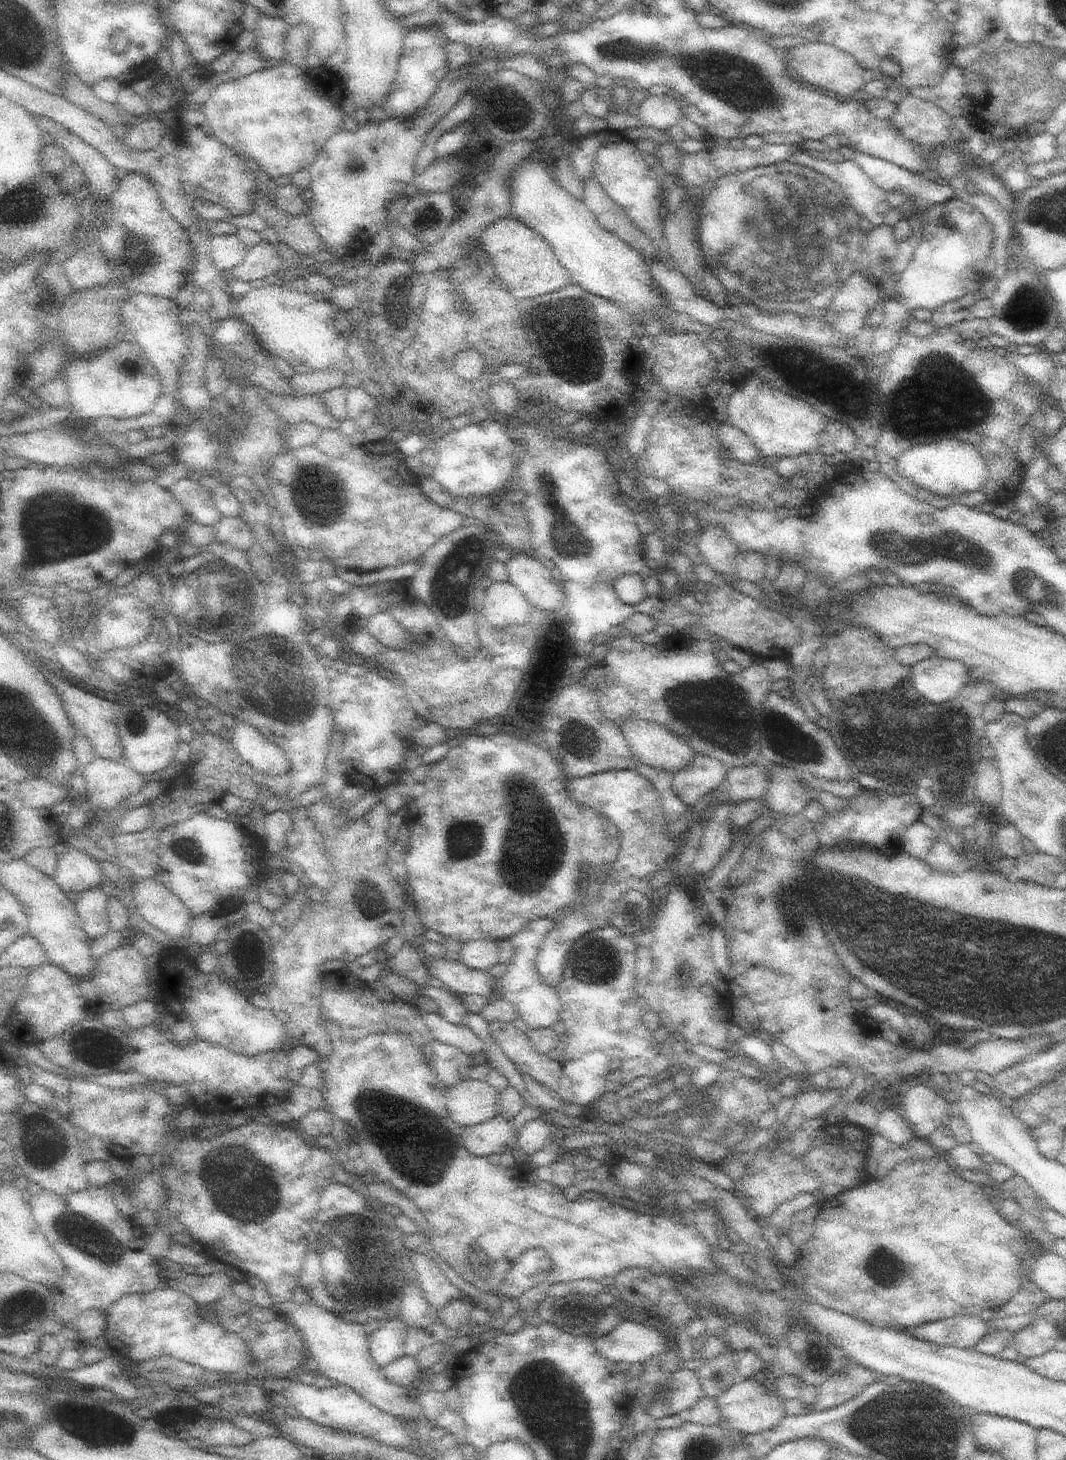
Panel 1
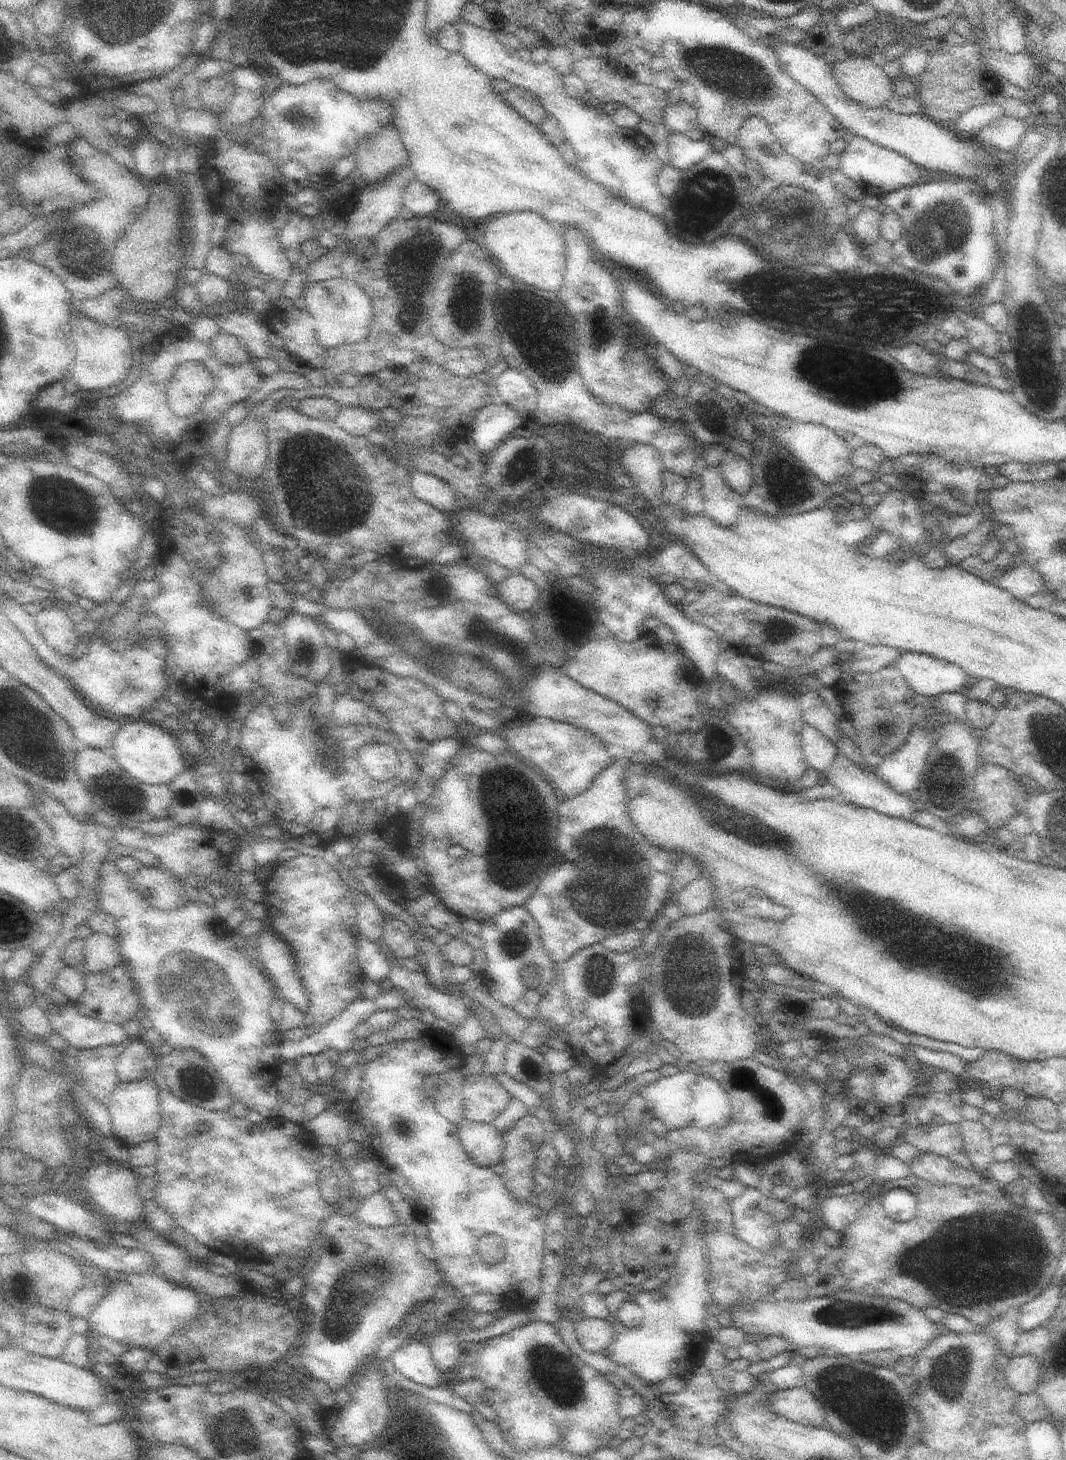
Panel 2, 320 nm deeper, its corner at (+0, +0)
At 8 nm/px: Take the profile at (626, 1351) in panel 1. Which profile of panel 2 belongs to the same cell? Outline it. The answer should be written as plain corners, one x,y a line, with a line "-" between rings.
584,1317
574,1324
574,1328
577,1341
584,1350
603,1353
613,1341
613,1328
608,1318

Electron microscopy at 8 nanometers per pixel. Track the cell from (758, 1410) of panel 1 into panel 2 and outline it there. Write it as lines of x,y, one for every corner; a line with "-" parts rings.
804,1386
780,1390
768,1394
771,1407
782,1416
811,1427
829,1426
824,1407
820,1401

